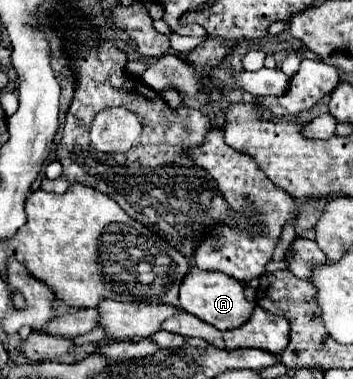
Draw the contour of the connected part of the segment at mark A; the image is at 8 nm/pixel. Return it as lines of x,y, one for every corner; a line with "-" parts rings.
191,267
189,275
185,277
183,285
181,285
181,291
179,291
179,307
195,317
199,317
201,321
217,327
219,331
227,331
227,329
237,329
241,327
243,323
249,321
253,309
255,309
255,303
247,301
245,299
245,287
223,275
223,273
217,273
217,271
201,271
197,267

